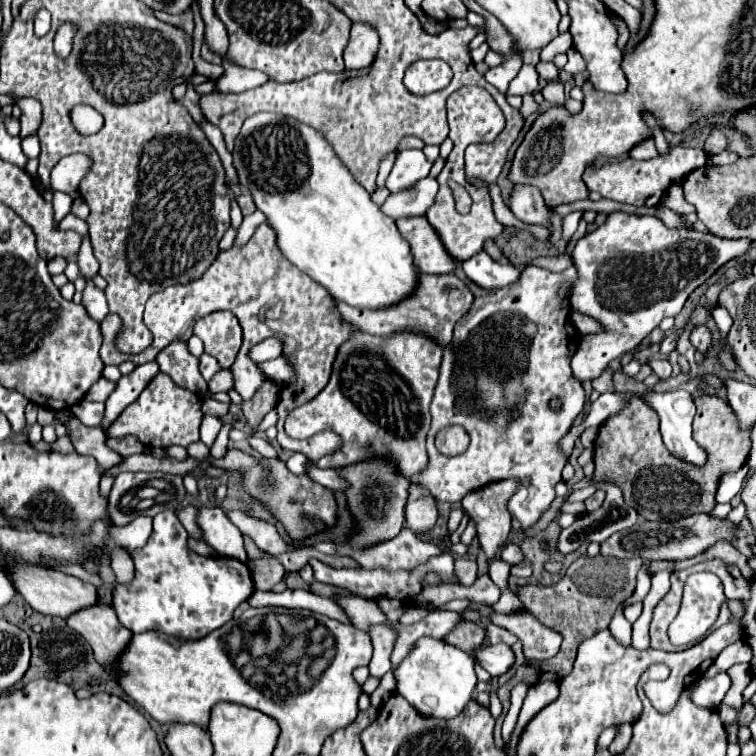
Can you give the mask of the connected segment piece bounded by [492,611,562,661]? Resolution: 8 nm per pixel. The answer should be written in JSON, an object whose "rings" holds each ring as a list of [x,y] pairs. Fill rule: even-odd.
{"rings":[[[528,611],[516,615],[494,613],[492,623],[504,627],[520,639],[526,661],[544,661],[548,657],[554,657],[554,653],[560,649],[560,633],[540,625],[540,621],[536,621],[536,617]]]}

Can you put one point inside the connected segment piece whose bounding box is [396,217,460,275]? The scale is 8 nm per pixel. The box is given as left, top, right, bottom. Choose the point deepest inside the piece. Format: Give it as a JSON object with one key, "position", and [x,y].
{"position":[430,256]}

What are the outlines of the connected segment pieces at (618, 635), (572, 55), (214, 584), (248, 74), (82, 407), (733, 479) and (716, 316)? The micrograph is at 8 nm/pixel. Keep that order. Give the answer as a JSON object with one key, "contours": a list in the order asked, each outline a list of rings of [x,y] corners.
{"contours":[[[[623,603],[618,606],[614,613],[614,619],[610,621],[608,629],[612,633],[612,637],[622,645],[622,647],[630,647],[632,645],[632,623],[628,623],[623,615]]],[[[573,47],[567,52],[568,61],[563,67],[563,71],[569,72],[573,75],[582,73],[586,70],[586,63],[578,51]]],[[[174,511],[154,517],[154,531],[144,549],[132,555],[136,575],[128,585],[114,587],[114,609],[132,633],[160,631],[178,639],[202,639],[232,619],[234,609],[246,601],[254,583],[246,563],[230,557],[200,557],[186,547],[186,529]]],[[[222,59],[222,67],[224,67],[224,73],[222,77],[216,79],[214,93],[242,93],[268,81],[268,77],[262,71],[246,69],[234,63],[232,59]]],[[[80,401],[72,407],[72,411],[84,421],[86,425],[100,427],[100,421],[104,417],[104,403],[90,403],[90,401]]],[[[744,465],[742,469],[734,471],[734,473],[728,473],[720,479],[720,487],[718,487],[718,493],[716,493],[716,501],[718,503],[728,503],[744,485],[744,479],[746,479],[746,473],[748,473],[748,465]]],[[[710,305],[708,307],[708,313],[712,315],[712,319],[716,321],[716,325],[718,325],[718,331],[720,331],[720,339],[722,341],[726,341],[726,337],[728,337],[728,331],[730,331],[730,327],[732,327],[732,317],[730,317],[730,313],[722,307],[722,305]]]]}

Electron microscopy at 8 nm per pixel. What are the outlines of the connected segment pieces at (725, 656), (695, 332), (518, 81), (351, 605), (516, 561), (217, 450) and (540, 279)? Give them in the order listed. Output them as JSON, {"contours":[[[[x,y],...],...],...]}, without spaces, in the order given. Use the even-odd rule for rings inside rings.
{"contours":[[[[740,639],[736,643],[730,643],[720,655],[718,659],[712,663],[712,667],[704,673],[704,677],[714,677],[718,671],[726,671],[728,667],[732,667],[734,663],[750,663],[752,659],[752,651],[750,651],[750,645]]],[[[696,325],[692,329],[692,335],[690,335],[690,343],[696,347],[696,351],[700,353],[706,353],[710,349],[710,341],[712,341],[712,335],[708,331],[706,325]]],[[[524,65],[522,73],[510,83],[506,95],[524,96],[538,91],[538,73],[532,65]]],[[[354,595],[354,597],[340,597],[336,601],[346,611],[346,615],[352,619],[352,623],[356,625],[356,629],[366,631],[368,625],[386,621],[386,617],[382,615],[382,611],[370,599],[364,599],[360,595]]],[[[514,543],[504,545],[502,551],[500,551],[500,557],[502,557],[506,563],[510,563],[510,565],[520,565],[520,563],[524,563],[524,553],[522,553],[522,549],[520,549],[518,545],[514,545]]],[[[224,423],[224,427],[222,427],[218,439],[216,439],[216,443],[214,443],[212,449],[210,449],[210,455],[212,455],[214,459],[226,455],[226,445],[228,445],[228,433],[230,433],[230,431],[232,431],[232,423]]],[[[570,265],[566,271],[562,273],[550,273],[546,269],[540,269],[540,267],[526,267],[522,273],[520,273],[520,279],[508,287],[502,287],[494,293],[488,293],[484,297],[478,297],[472,305],[472,309],[456,323],[456,329],[454,329],[454,337],[452,337],[452,343],[448,343],[444,347],[444,359],[442,359],[442,365],[440,365],[440,379],[438,379],[438,385],[436,385],[436,393],[434,393],[434,399],[432,399],[432,405],[430,405],[430,413],[432,413],[432,427],[428,431],[428,443],[426,443],[426,449],[428,449],[428,455],[430,455],[430,463],[426,467],[426,471],[422,471],[414,481],[422,485],[424,491],[432,493],[436,499],[440,501],[462,501],[462,497],[474,489],[480,489],[488,483],[494,483],[494,481],[502,481],[502,479],[520,479],[522,485],[520,489],[516,491],[516,495],[510,499],[508,503],[508,509],[512,513],[514,519],[518,519],[522,523],[522,529],[530,529],[532,525],[536,525],[540,521],[540,517],[550,509],[552,501],[554,501],[554,485],[560,481],[560,473],[566,465],[566,457],[558,451],[558,441],[568,433],[572,421],[578,417],[578,413],[582,411],[582,405],[584,405],[584,389],[582,385],[572,379],[572,369],[570,369],[570,359],[572,355],[576,353],[578,349],[578,333],[570,321],[570,295],[572,295],[572,283],[576,283],[576,267]],[[552,399],[558,399],[560,401],[560,407],[552,409],[550,407],[550,401]],[[448,425],[462,425],[466,429],[466,433],[470,435],[470,445],[468,449],[462,453],[462,455],[456,455],[456,457],[446,457],[442,455],[436,445],[434,445],[434,437],[438,433],[438,429],[444,429]]]]}

